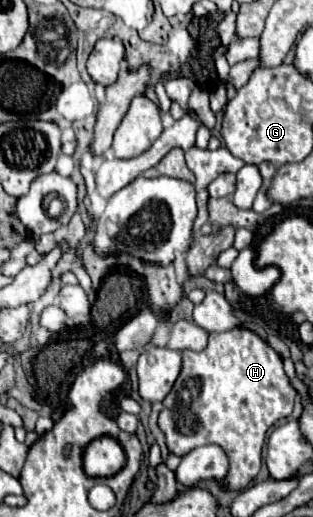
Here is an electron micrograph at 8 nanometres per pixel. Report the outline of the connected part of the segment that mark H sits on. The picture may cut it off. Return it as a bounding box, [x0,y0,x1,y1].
[159,329,297,491]

